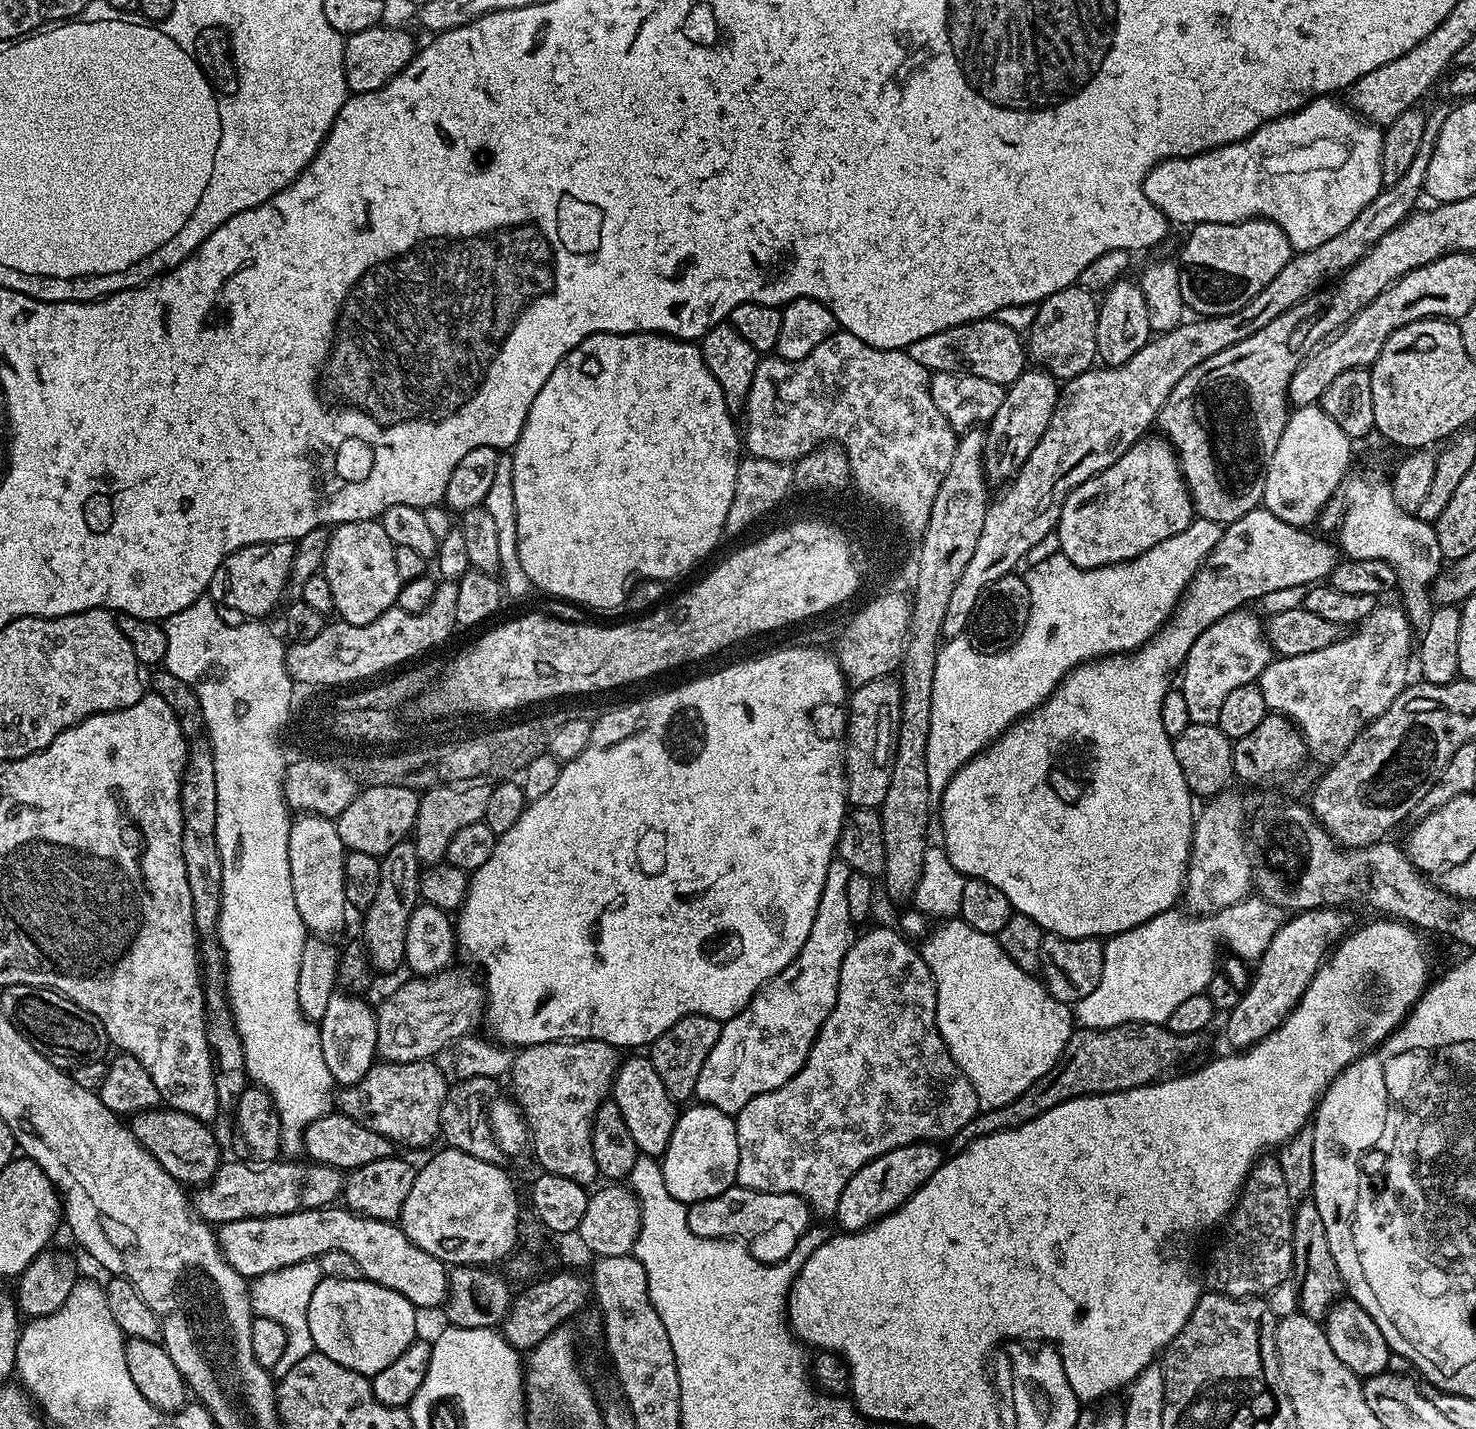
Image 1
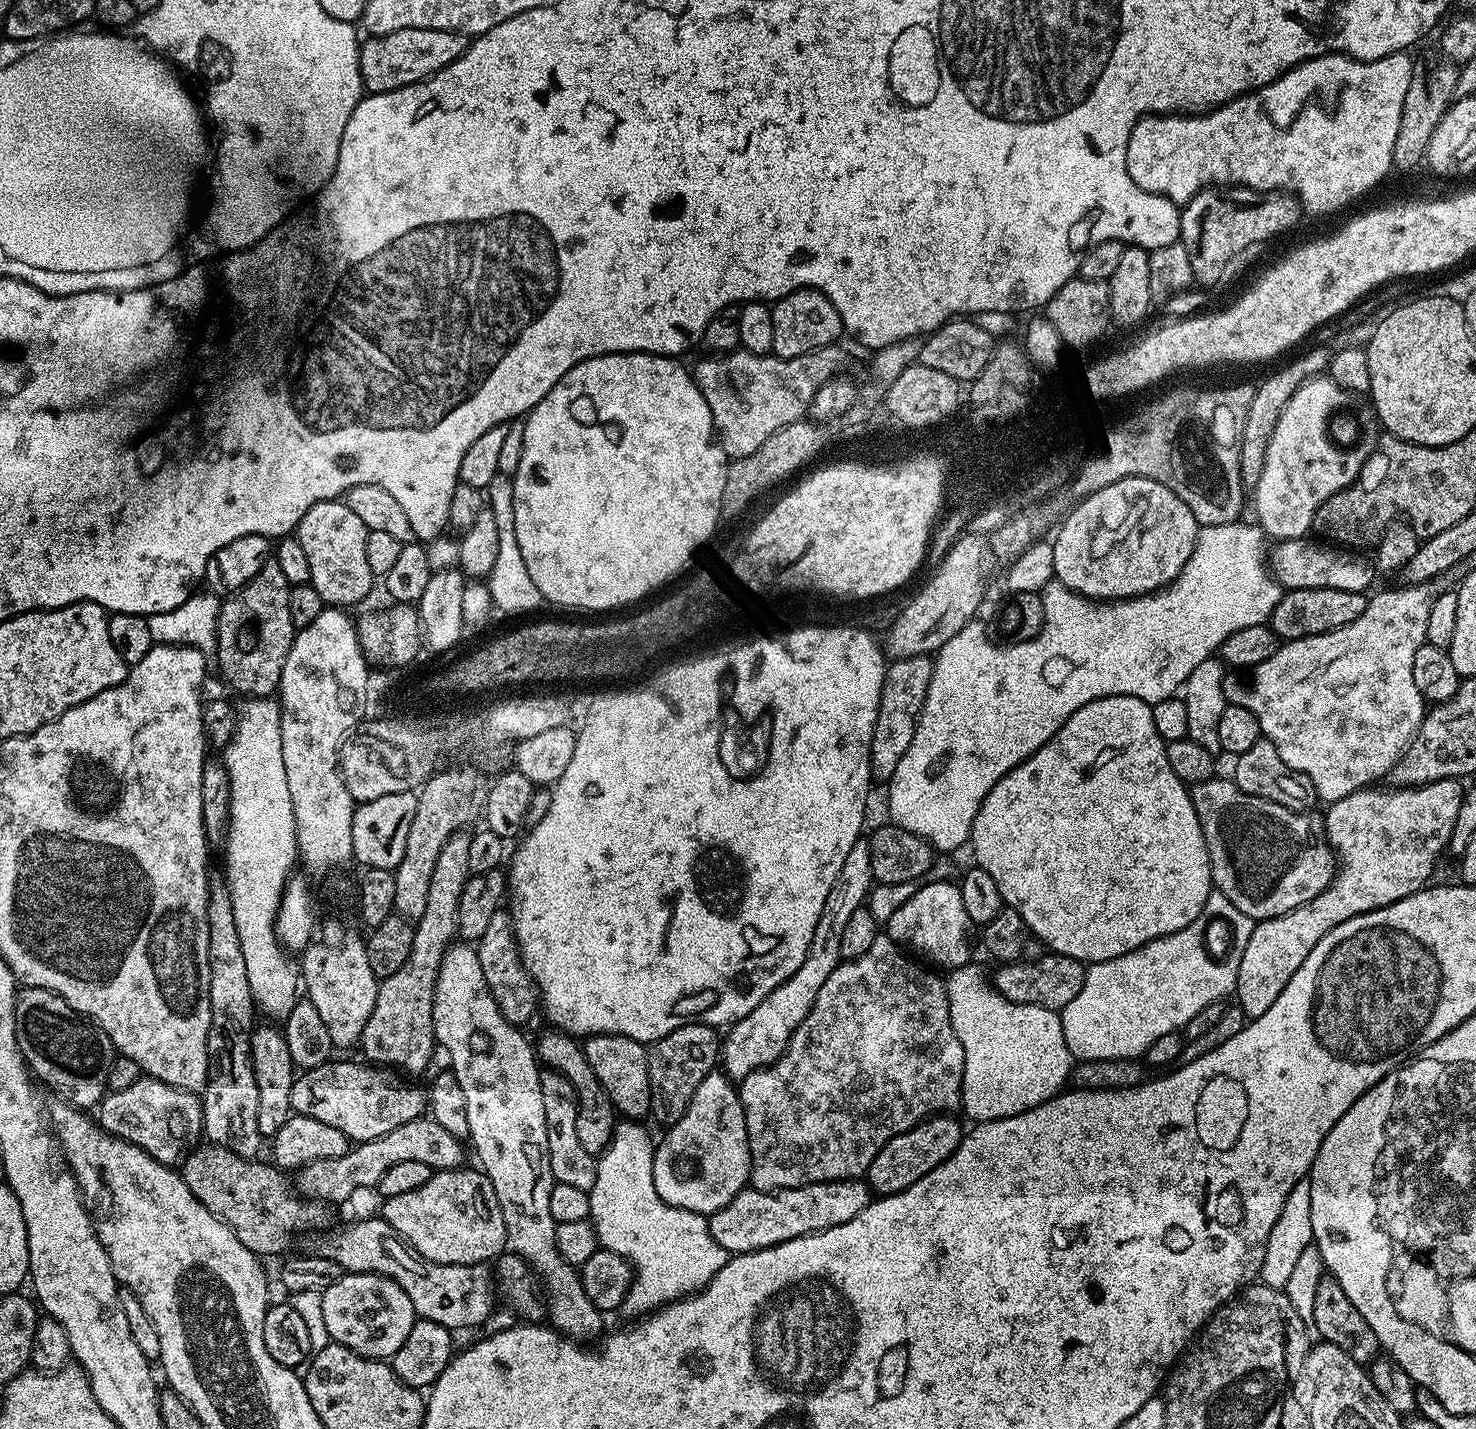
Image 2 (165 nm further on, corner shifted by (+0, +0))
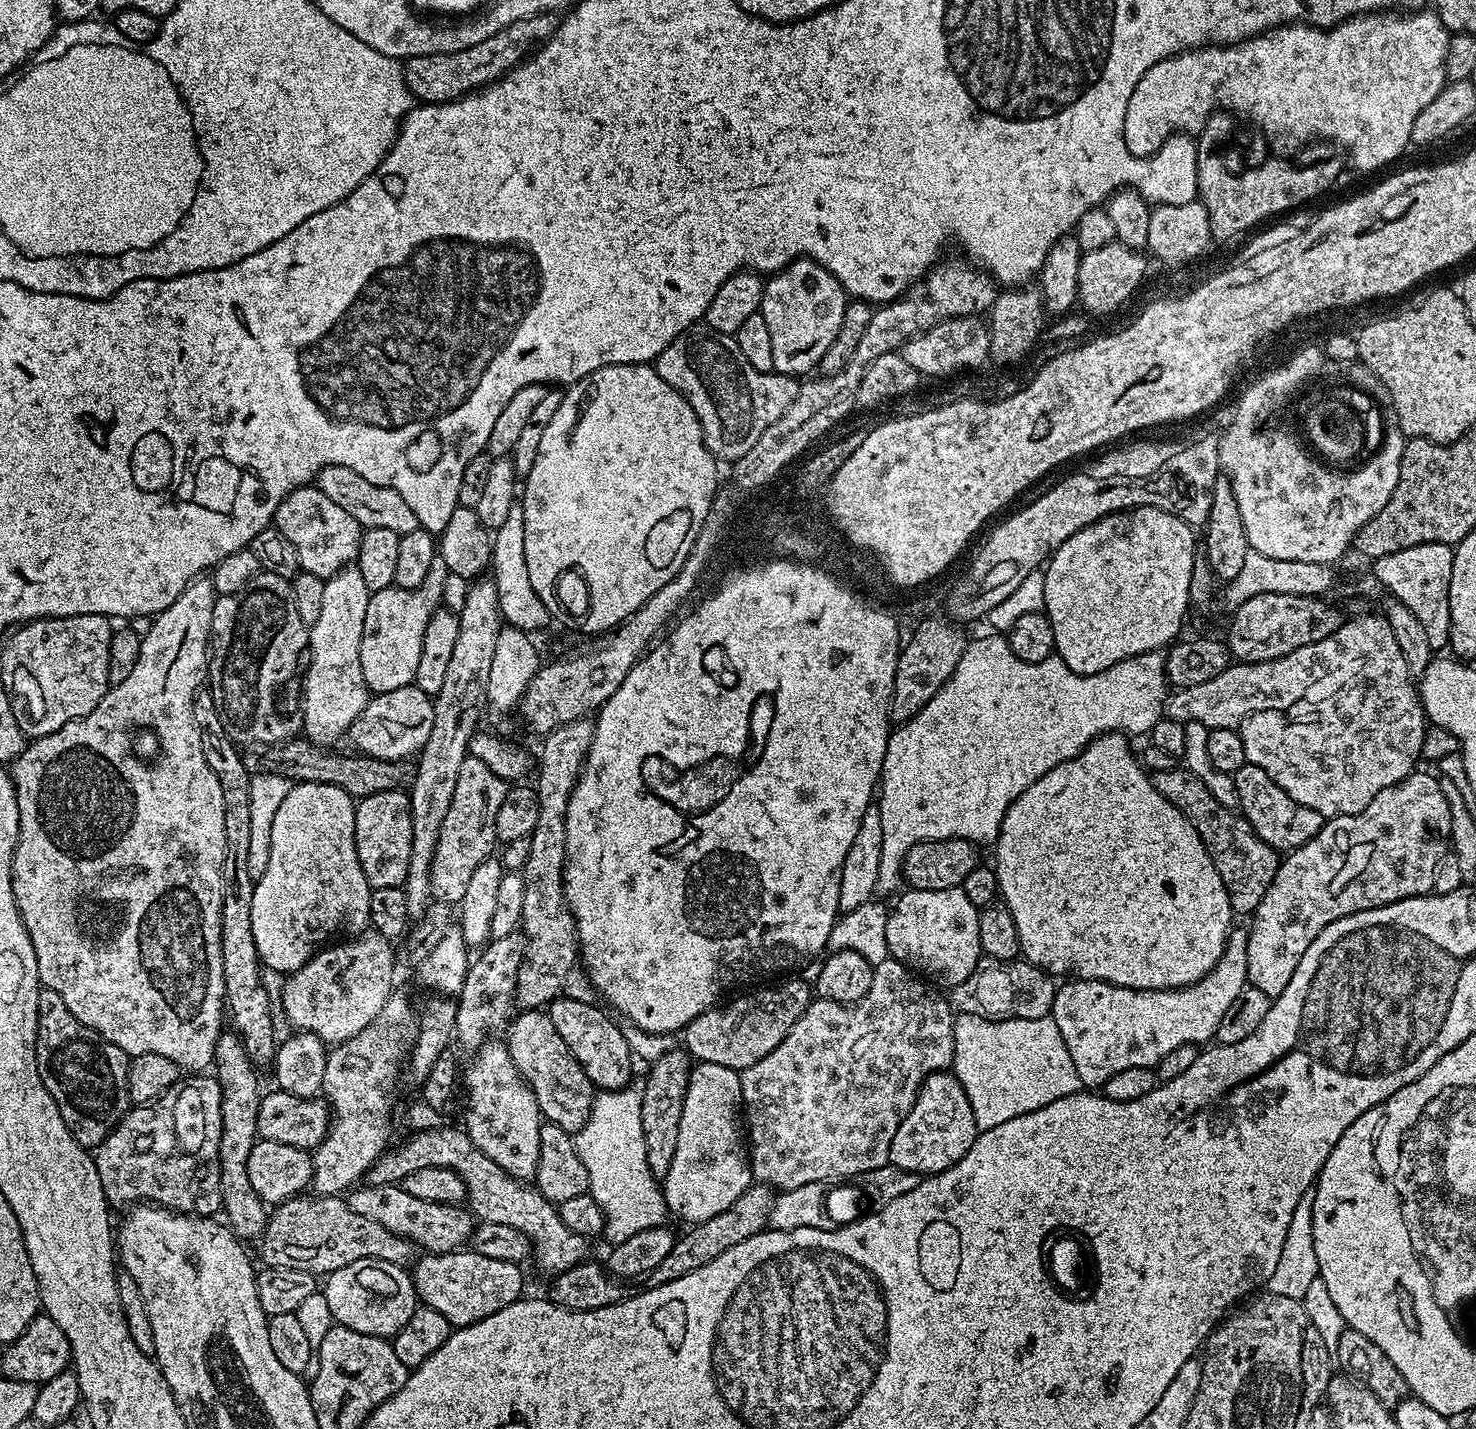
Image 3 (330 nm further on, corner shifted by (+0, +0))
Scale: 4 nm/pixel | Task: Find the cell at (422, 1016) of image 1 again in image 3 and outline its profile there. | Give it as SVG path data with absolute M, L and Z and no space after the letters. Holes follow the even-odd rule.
M591 719L575 720L566 726L558 726L553 732L543 737L544 745L538 754L538 770L534 787L538 794L538 826L534 826L530 836L530 856L522 869L524 874L524 900L520 928L526 941L524 961L518 970L515 1003L524 1010L540 1010L552 1003L565 991L569 974L578 964L578 941L576 938L576 919L564 901L564 859L566 858L566 806L570 802L570 794L576 785L576 779L588 759L588 751L592 745Z

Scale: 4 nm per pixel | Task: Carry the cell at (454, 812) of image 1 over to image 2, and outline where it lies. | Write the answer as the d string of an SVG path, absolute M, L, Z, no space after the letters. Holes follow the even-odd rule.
M467 831L456 832L442 846L434 874L430 874L430 890L426 892L426 911L414 924L414 946L410 946L410 958L397 973L380 980L374 1011L366 1022L360 1051L369 1063L395 1068L412 1074L425 1073L437 1046L434 1034L433 1002L436 997L438 970L446 950L457 939L458 902L470 870L471 835Z

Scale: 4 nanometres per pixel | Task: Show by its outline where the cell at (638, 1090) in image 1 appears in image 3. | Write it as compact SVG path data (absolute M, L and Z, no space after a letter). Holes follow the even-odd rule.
M561 994L547 1005L546 1011L550 1022L554 1022L558 1034L562 1034L562 1042L570 1046L570 1054L574 1054L578 1066L582 1066L586 1078L590 1078L590 1082L597 1089L613 1092L619 1088L627 1088L633 1083L634 1057L624 1037L624 1028L616 1025L607 1016L609 1013L599 1003L597 1004Z

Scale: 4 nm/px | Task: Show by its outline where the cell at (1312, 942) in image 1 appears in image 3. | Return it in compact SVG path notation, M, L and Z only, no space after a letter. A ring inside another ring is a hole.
M1423 770L1414 771L1402 782L1382 790L1366 810L1325 819L1322 830L1318 830L1310 842L1281 859L1274 882L1270 882L1251 917L1252 928L1247 929L1246 970L1251 987L1273 998L1280 996L1290 978L1294 978L1294 970L1298 970L1298 962L1302 962L1302 954L1306 954L1310 942L1314 942L1330 922L1432 892L1438 862L1449 852L1452 838L1450 806L1446 806L1446 794L1442 794L1440 780L1433 776Z

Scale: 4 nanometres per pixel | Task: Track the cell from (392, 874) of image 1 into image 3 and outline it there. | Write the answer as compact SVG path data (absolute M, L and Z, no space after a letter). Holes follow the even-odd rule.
M471 755L462 762L462 770L458 770L458 786L454 786L454 798L450 802L450 808L446 810L430 866L433 901L444 906L459 905L474 870L478 870L478 866L482 866L482 862L493 855L492 847L497 847L498 844L498 806L502 806L502 798L506 798L508 789L506 781L496 777L485 762Z

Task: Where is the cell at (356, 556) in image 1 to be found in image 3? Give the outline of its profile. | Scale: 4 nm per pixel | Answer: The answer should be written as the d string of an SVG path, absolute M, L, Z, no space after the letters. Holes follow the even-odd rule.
M304 485L292 491L279 504L273 525L294 543L301 571L328 579L355 561L362 531L359 522L315 485Z

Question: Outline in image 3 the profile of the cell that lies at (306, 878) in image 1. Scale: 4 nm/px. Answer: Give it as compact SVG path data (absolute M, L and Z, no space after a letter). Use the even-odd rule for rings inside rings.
M347 566L341 569L340 572L325 579L324 585L326 586L326 594L322 597L322 611L318 613L318 622L314 622L310 625L310 631L308 634L307 651L310 655L307 657L306 671L302 676L302 707L304 710L304 726L302 732L307 739L311 740L312 743L317 746L332 746L328 744L334 743L335 740L343 741L345 737L347 737L350 726L355 722L358 716L362 714L363 708L368 704L370 699L370 693L366 686L366 678L362 678L362 658L360 657L360 647L362 646L362 626L366 622L366 606L368 605L368 597L370 593L366 586L366 582L362 582L362 574L355 566Z

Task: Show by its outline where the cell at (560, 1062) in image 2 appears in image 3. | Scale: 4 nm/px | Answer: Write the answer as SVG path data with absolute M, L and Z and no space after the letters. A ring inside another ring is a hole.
M524 1010L513 1015L506 1029L506 1043L518 1074L522 1074L538 1102L541 1117L567 1132L580 1132L590 1118L594 1085L586 1078L582 1066L578 1066L574 1054L570 1054L570 1046L562 1042L562 1034L550 1022L547 1011Z

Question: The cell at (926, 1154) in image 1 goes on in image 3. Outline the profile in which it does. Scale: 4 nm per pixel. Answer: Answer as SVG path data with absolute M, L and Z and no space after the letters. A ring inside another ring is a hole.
M951 1071L935 1072L924 1079L910 1114L902 1118L902 1126L898 1126L894 1142L890 1142L888 1163L916 1172L921 1178L931 1176L954 1166L954 1162L974 1146L977 1135L974 1110L970 1110L966 1090L962 1090L958 1078Z

